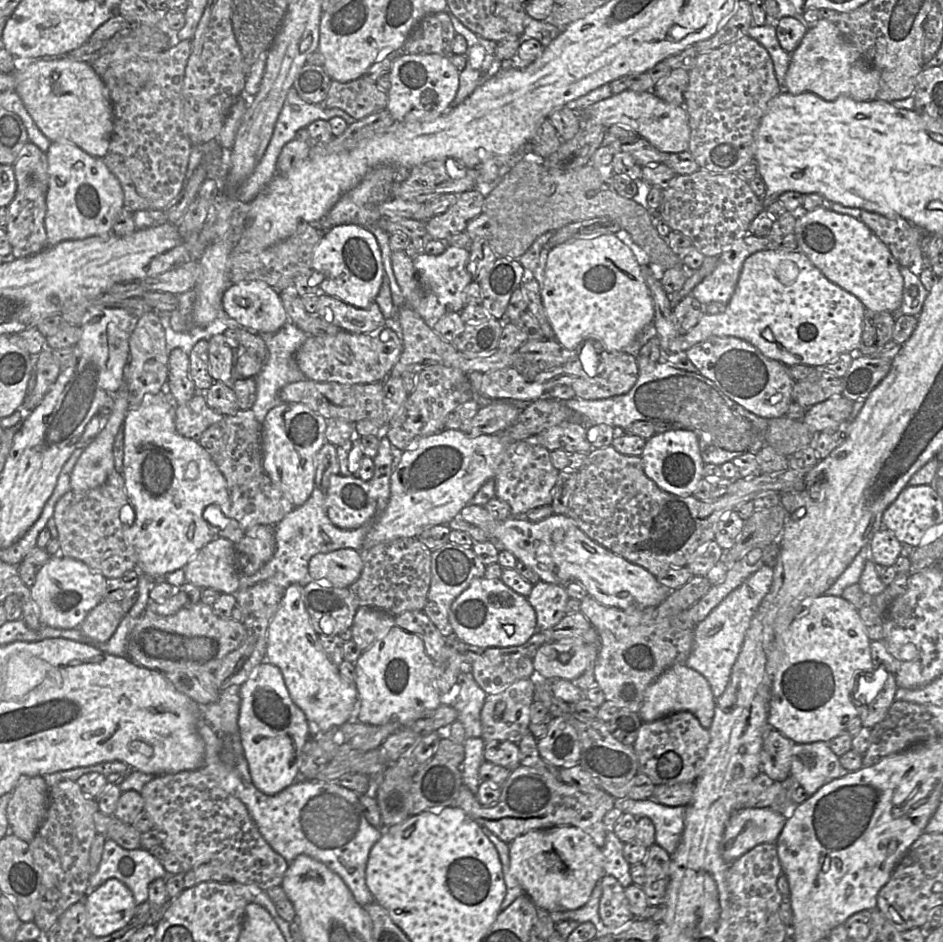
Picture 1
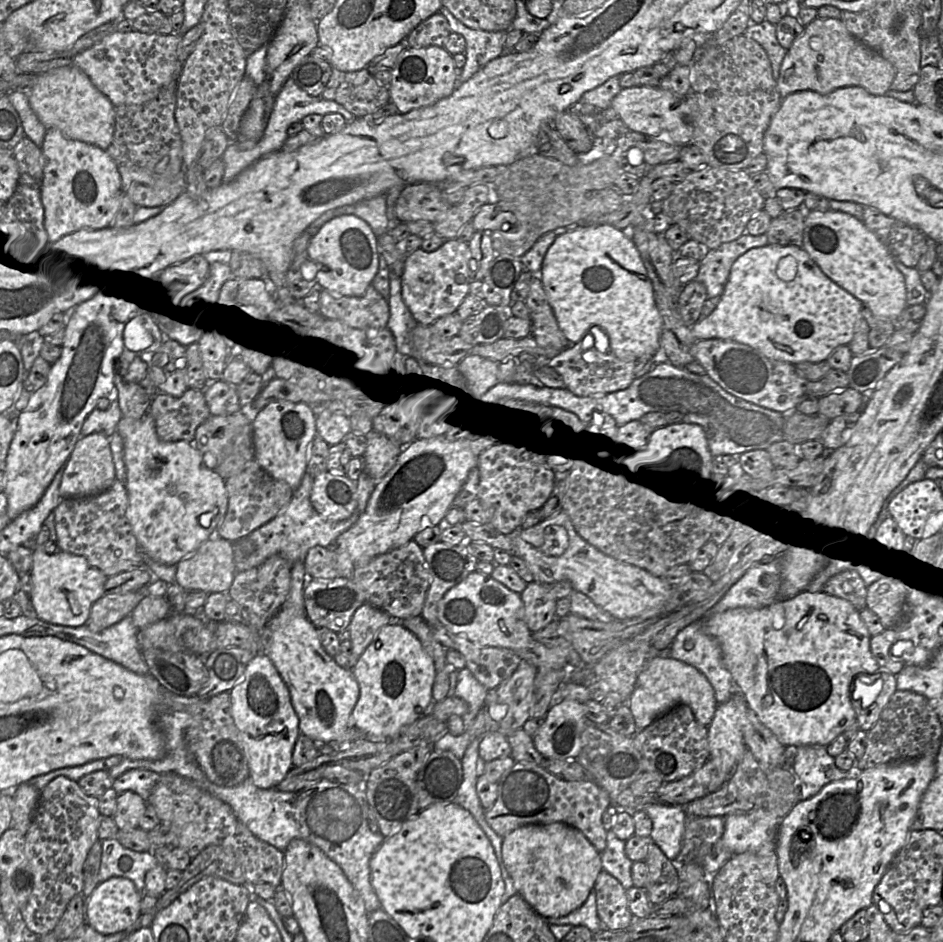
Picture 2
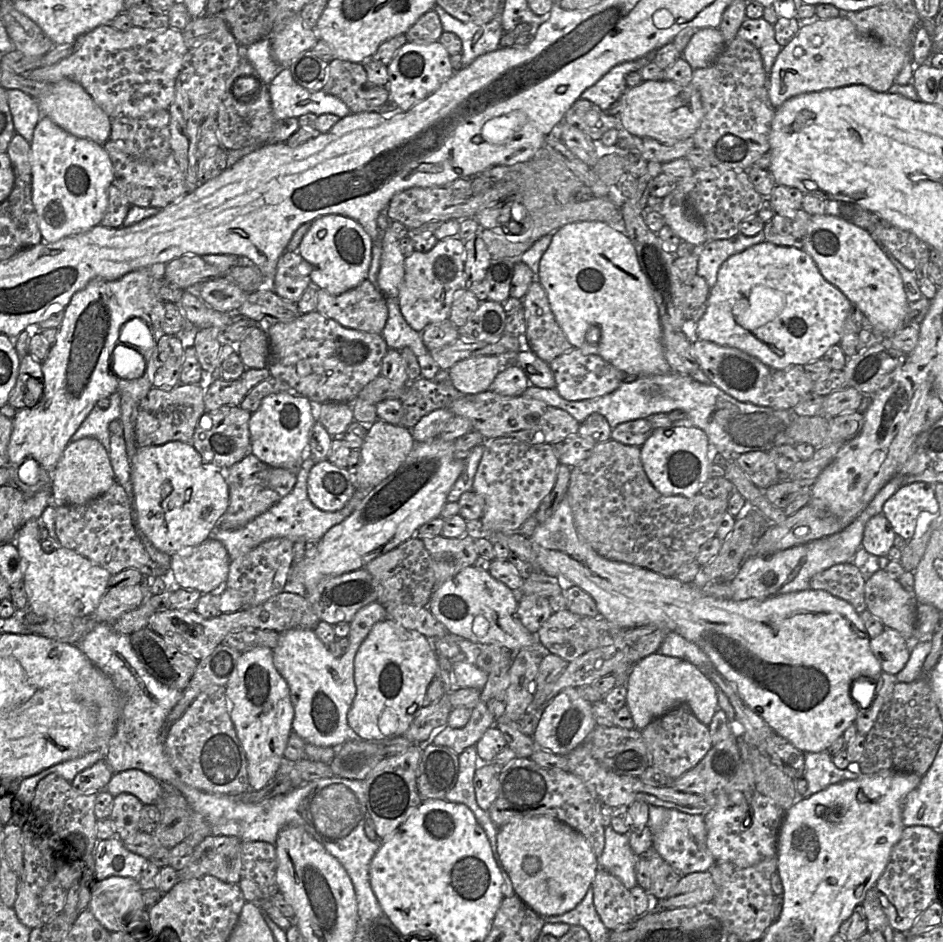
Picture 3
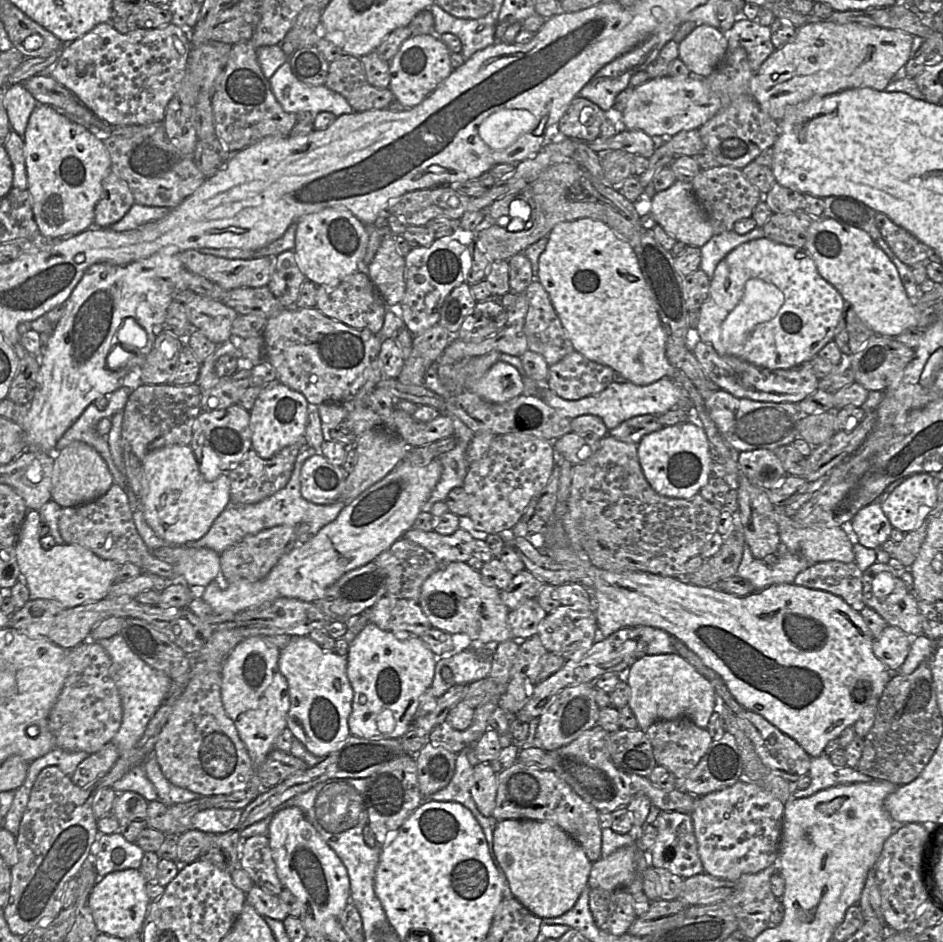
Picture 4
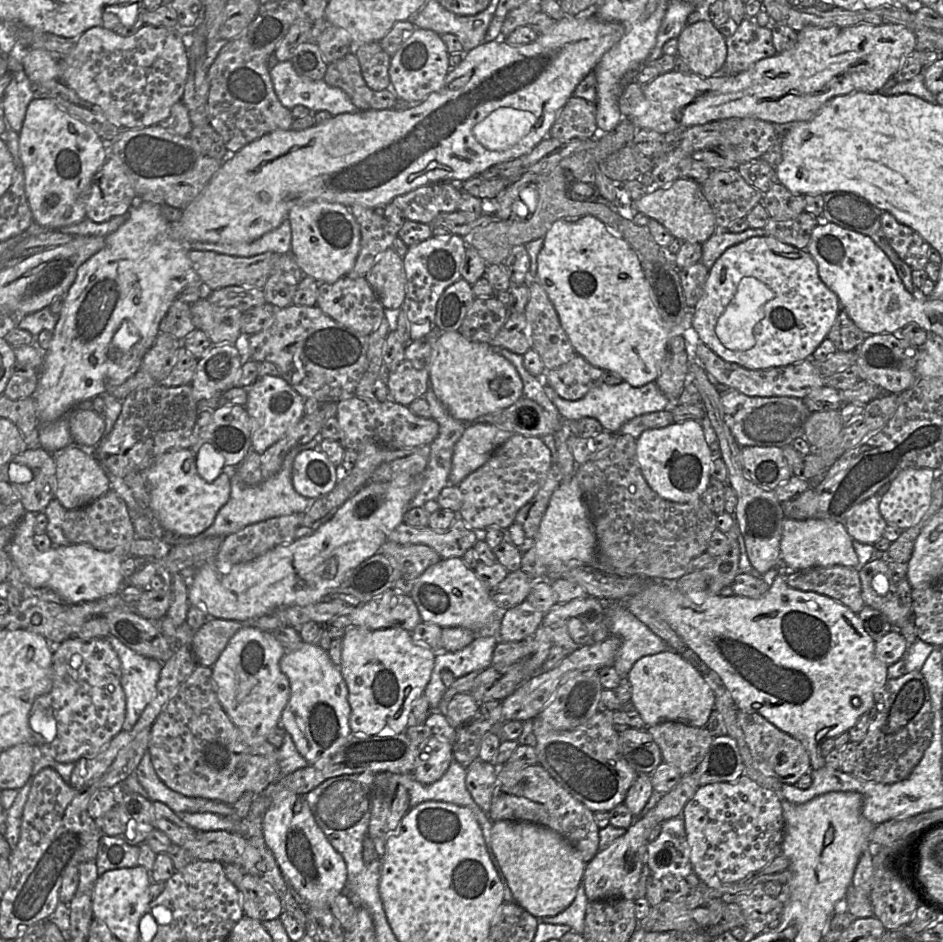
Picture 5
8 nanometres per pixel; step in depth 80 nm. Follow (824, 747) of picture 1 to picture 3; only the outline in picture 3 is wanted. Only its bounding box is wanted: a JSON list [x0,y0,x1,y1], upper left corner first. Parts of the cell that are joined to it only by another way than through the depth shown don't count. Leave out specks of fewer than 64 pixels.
[799,751,862,798]

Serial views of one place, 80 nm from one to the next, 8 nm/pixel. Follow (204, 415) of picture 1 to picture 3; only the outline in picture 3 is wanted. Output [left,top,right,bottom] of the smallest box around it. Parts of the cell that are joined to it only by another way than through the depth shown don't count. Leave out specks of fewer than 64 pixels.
[135,382,206,448]

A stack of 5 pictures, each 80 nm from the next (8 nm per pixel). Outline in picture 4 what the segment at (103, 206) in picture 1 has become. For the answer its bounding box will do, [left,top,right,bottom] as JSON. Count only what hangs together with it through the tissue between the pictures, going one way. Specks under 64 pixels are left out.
[23,104,111,239]

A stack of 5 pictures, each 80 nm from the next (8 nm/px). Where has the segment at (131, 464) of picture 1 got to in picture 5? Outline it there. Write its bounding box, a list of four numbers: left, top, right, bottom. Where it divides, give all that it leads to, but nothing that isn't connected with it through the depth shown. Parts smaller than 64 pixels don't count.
[145,449,230,537]

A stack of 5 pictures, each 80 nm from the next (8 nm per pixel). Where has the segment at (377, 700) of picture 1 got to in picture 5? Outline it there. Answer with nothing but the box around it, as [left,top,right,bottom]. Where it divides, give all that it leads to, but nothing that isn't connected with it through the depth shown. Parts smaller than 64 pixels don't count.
[339,626,435,737]

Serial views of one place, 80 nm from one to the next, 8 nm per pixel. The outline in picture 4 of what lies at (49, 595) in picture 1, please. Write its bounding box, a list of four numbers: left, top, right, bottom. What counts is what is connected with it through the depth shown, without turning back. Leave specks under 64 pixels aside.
[14,510,121,608]

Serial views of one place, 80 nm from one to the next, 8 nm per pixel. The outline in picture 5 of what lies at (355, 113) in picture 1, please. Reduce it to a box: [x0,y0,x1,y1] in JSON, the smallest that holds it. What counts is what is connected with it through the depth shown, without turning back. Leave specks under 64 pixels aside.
[323,52,397,111]

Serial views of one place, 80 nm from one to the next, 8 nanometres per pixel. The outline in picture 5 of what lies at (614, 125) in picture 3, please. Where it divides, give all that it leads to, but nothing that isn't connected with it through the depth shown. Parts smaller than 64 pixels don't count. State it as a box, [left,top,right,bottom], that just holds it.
[550,96,597,141]

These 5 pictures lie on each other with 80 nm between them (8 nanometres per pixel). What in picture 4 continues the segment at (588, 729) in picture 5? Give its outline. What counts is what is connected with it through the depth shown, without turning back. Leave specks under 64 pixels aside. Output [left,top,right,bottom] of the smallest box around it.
[546,725,697,815]

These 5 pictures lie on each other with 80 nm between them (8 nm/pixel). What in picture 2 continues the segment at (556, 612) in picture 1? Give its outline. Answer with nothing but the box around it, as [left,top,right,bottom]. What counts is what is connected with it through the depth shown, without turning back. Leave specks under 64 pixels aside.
[520,583,558,633]

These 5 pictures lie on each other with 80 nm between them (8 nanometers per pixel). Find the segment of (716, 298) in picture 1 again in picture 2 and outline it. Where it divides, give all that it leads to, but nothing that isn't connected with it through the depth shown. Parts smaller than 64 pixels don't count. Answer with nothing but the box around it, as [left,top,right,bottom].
[696,233,769,298]

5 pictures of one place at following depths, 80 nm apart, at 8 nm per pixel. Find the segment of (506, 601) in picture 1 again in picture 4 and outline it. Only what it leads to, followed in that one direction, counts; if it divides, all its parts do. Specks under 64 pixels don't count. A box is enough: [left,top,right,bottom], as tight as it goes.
[418,562,513,646]

